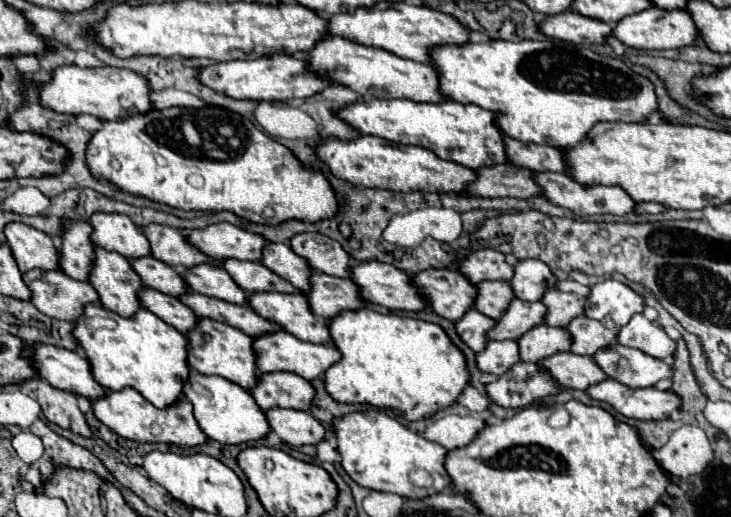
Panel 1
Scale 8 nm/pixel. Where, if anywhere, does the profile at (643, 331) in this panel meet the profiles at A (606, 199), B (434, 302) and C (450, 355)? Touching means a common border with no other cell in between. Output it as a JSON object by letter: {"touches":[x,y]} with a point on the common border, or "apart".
{"A":"apart","B":"apart","C":"apart"}

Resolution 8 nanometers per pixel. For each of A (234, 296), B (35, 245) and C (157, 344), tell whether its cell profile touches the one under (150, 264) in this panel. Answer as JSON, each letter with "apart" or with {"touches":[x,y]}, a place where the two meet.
{"A":{"touches":[183,280]},"B":"apart","C":"apart"}

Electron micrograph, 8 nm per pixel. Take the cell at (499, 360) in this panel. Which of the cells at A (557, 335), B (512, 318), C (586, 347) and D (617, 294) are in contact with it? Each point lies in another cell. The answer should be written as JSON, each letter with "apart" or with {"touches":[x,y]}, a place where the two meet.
{"A":{"touches":[517,350]},"B":{"touches":[502,339]},"C":"apart","D":"apart"}

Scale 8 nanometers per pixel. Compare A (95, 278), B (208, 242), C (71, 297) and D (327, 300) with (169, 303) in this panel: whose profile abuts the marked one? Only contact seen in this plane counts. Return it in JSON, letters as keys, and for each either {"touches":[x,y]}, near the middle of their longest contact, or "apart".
{"A":{"touches":[137,296]},"B":"apart","C":"apart","D":"apart"}

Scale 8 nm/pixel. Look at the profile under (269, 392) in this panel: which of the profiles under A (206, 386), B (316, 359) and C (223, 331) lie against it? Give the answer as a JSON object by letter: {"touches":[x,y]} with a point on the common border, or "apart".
{"A":{"touches":[254,400]},"B":{"touches":[286,371]},"C":{"touches":[255,382]}}

